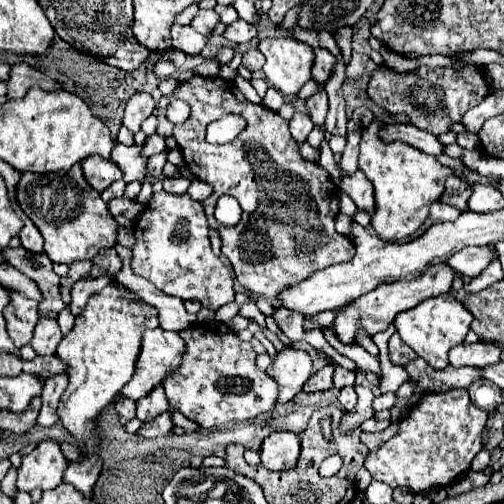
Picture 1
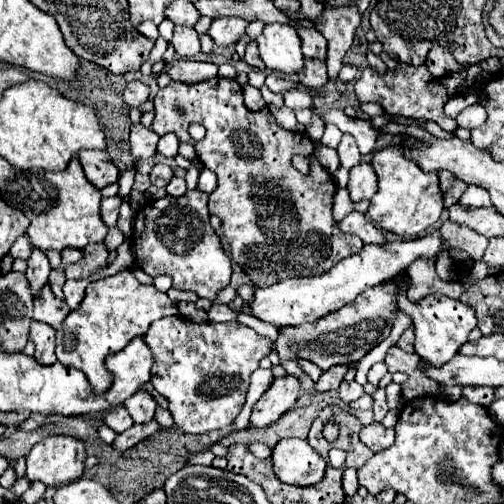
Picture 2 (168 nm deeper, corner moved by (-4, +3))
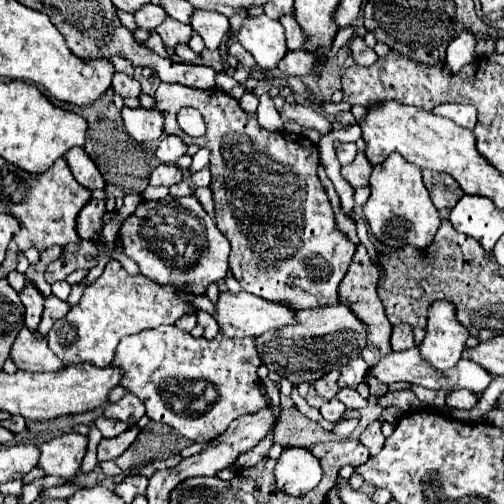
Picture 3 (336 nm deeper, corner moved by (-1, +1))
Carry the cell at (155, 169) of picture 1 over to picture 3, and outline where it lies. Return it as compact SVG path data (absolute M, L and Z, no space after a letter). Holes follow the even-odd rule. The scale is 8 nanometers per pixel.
M158 165L156 169L152 169L152 173L150 173L150 179L148 179L148 185L152 185L152 187L170 187L170 185L174 185L174 183L178 183L178 181L182 181L182 173L180 173L180 169L176 167L176 165Z

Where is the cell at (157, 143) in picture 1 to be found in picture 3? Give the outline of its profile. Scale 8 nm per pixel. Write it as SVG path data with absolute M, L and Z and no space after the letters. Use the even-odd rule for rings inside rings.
M168 135L168 137L164 137L164 139L160 139L160 145L158 145L158 149L156 149L156 157L162 161L162 163L174 163L174 161L178 161L184 153L186 153L186 145L184 145L184 141L180 139L180 137L172 137L172 135Z

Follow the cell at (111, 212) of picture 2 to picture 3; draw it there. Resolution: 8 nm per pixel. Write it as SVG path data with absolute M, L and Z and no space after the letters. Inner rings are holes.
M90 199L80 211L78 227L80 227L80 237L86 241L94 241L94 237L102 231L102 215L106 213L106 201Z

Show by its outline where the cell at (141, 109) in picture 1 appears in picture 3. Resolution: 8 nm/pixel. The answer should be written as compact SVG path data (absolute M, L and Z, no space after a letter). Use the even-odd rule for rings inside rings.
M116 73L114 75L112 87L114 87L116 95L120 95L122 99L126 99L126 97L140 97L140 93L142 93L140 83L136 79L124 75L124 73Z

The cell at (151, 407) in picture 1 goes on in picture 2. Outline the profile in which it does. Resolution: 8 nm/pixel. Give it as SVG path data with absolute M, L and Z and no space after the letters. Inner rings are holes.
M135 391L133 397L129 397L125 403L125 409L129 411L131 419L135 423L147 423L153 419L153 413L157 409L157 401L147 391Z

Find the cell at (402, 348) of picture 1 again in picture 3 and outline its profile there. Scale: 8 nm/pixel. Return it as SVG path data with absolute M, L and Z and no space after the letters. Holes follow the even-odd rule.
M396 325L392 331L392 351L404 351L414 347L412 339L412 327L408 325Z

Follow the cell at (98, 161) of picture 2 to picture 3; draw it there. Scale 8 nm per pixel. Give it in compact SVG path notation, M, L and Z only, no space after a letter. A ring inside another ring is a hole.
M74 147L72 151L68 151L66 161L68 161L70 171L76 177L76 181L80 185L84 185L86 189L94 191L94 189L104 189L106 187L102 173L96 169L96 163L88 157L88 153L84 149Z

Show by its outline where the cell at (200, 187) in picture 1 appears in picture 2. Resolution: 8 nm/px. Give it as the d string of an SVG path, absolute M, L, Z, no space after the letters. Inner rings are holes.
M201 169L197 189L199 189L199 191L205 191L205 193L213 193L215 187L217 187L217 177L215 177L209 169Z

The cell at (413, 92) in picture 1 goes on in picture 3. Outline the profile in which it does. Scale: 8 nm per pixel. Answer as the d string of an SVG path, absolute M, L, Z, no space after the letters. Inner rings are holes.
M356 37L356 39L350 43L350 49L352 49L352 57L354 57L354 61L356 61L358 65L372 65L372 63L376 63L376 59L378 59L378 55L376 55L372 49L366 47L366 43L364 43L362 37Z

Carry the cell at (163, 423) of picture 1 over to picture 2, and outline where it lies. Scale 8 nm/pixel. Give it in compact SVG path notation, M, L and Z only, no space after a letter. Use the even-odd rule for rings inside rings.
M151 419L149 423L141 423L141 425L131 425L131 429L123 431L121 435L117 435L111 445L113 445L113 449L117 449L117 451L125 451L125 449L137 445L139 441L147 439L147 437L153 435L155 431L159 431L159 423L157 423L155 419Z

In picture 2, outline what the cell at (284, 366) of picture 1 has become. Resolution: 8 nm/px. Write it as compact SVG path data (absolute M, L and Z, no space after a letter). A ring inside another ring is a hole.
M293 375L277 377L271 389L265 391L261 399L255 403L247 429L263 429L279 421L279 417L295 405L297 395L299 395L299 379L295 379Z

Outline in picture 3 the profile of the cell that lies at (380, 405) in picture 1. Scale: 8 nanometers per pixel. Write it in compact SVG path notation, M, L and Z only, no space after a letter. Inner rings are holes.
M330 399L320 407L320 413L326 421L338 421L344 415L344 411L346 411L346 405L340 403L338 399Z

